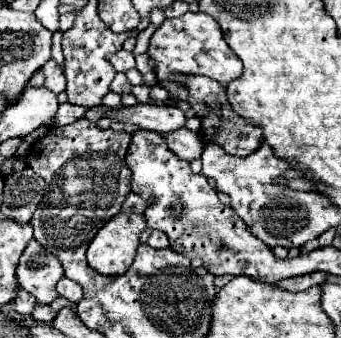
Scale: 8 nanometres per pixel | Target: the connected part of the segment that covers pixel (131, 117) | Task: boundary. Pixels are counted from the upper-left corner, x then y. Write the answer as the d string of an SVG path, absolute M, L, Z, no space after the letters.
M134 105L134 107L118 107L108 113L108 119L122 123L136 123L142 129L166 133L176 131L186 125L186 115L178 107L168 105Z

